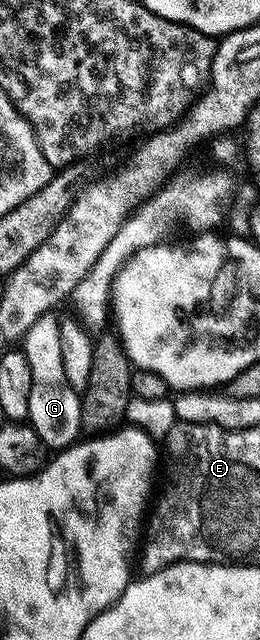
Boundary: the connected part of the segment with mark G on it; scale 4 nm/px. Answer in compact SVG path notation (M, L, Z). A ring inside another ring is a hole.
M55 315L40 316L28 333L25 334L22 341L22 351L26 362L30 362L30 410L28 411L27 423L42 438L45 448L55 450L67 450L77 443L81 435L80 424L80 401L81 393L76 392L66 382L66 370L62 370L62 338L60 337L60 320Z

